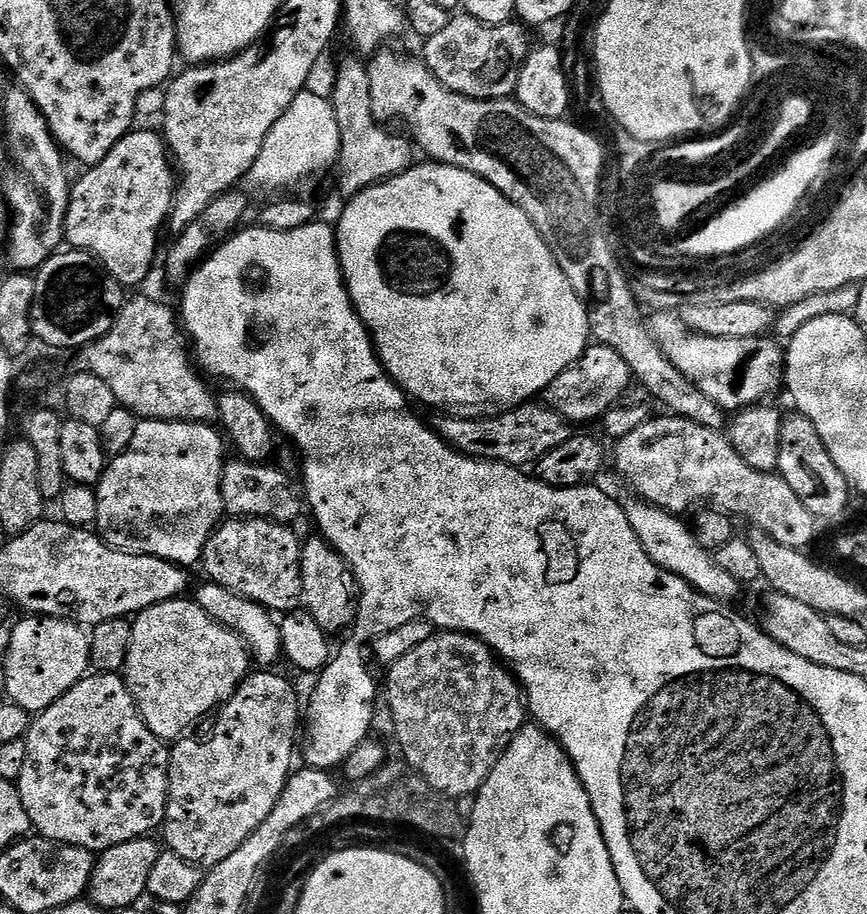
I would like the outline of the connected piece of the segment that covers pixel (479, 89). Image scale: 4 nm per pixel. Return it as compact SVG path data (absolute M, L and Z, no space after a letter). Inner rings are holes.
M467 14L451 17L444 30L423 41L422 59L452 92L475 100L507 100L518 86L520 71L530 51L529 29L520 22L483 24Z

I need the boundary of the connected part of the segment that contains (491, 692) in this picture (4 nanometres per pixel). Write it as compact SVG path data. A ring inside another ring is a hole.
M443 630L437 631L429 640L422 642L422 646L414 646L414 650L410 650L410 654L398 658L398 662L390 665L387 672L388 700L386 700L386 707L390 710L390 714L394 714L394 726L396 727L394 740L395 743L400 743L400 748L404 751L405 756L403 759L408 767L416 771L426 783L445 798L468 795L471 797L479 792L481 786L486 782L490 770L494 770L498 758L502 758L506 746L510 746L512 739L518 735L521 728L525 727L526 696L520 687L519 680L509 671L504 661L493 652L492 648L483 644L477 636L468 636L464 632L445 632Z

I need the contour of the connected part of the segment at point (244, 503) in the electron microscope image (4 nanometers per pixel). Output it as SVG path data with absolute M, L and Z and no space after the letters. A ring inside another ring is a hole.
M232 458L224 465L224 473L222 474L222 502L224 503L224 511L232 518L259 518L261 520L274 519L279 524L291 525L292 520L296 520L300 516L300 511L305 511L306 504L302 499L302 492L299 487L292 485L292 480L288 477L287 471L281 470L279 467L273 466L271 463L251 464L249 460L241 460Z

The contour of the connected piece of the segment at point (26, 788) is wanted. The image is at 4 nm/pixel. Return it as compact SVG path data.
M89 674L74 685L58 702L54 702L44 712L33 719L26 737L26 766L22 766L22 774L18 781L22 806L26 806L26 814L30 818L32 828L43 839L52 840L55 844L69 844L75 848L84 848L87 852L99 854L114 846L122 846L140 836L148 836L159 829L164 822L166 806L168 805L168 758L170 748L165 741L158 739L146 726L136 709L136 699L130 694L128 685L120 674Z

